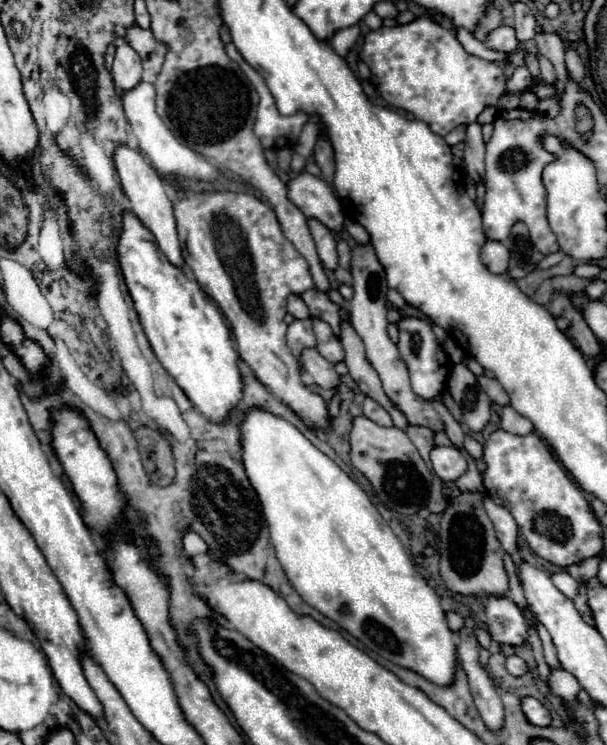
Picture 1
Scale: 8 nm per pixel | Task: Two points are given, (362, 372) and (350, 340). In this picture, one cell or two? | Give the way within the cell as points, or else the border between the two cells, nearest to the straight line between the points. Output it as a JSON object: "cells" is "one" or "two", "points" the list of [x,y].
{"cells":"one","points":[[357,357]]}

